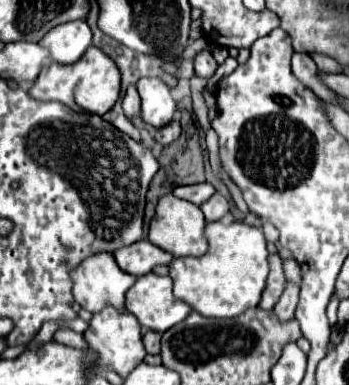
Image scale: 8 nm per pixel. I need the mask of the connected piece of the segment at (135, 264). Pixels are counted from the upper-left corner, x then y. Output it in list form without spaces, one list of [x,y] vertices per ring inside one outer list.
[[[147,239],[135,241],[129,247],[121,247],[119,251],[113,253],[117,265],[135,277],[141,277],[145,273],[151,273],[155,265],[169,265],[173,261],[173,255],[159,249],[157,245],[149,243]]]

